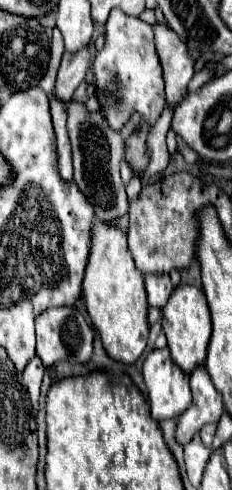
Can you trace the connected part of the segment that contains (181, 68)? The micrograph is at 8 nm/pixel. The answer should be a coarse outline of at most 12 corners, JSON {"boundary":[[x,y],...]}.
{"boundary":[[163,21],[153,25],[167,101],[187,93],[195,61]]}

